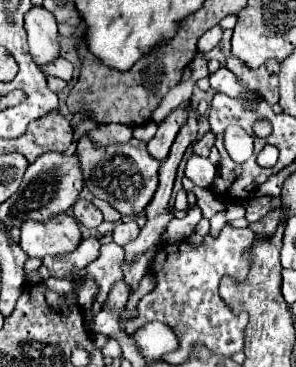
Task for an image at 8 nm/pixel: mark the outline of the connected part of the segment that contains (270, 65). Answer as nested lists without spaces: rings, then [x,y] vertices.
[[[230,55],[230,57],[226,59],[226,67],[228,67],[238,79],[242,79],[242,83],[246,83],[246,87],[264,91],[264,99],[268,101],[269,105],[273,106],[279,102],[278,71],[280,71],[280,65],[278,65],[274,59],[268,61],[266,65],[262,65],[260,69],[252,71],[252,69],[248,69],[240,59],[236,59],[236,57]]]

